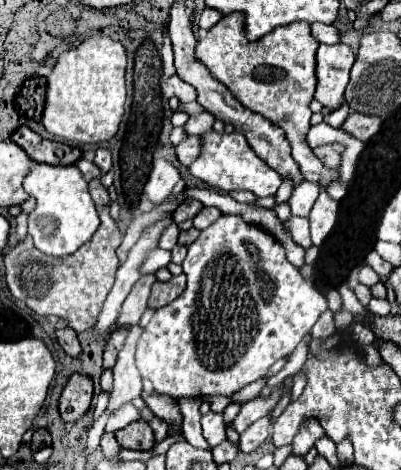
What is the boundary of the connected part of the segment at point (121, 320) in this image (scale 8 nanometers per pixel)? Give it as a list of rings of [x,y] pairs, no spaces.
[[[144,274],[140,276],[140,280],[134,284],[132,292],[128,294],[128,298],[122,304],[120,316],[118,316],[118,324],[120,326],[134,326],[140,322],[146,306],[148,306],[148,298],[150,298],[150,288],[156,282],[156,274]]]

